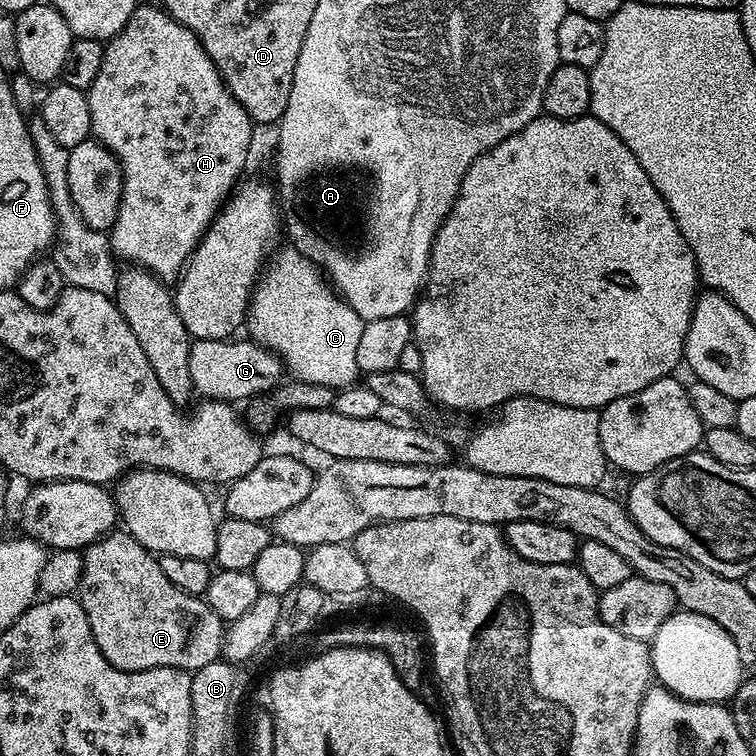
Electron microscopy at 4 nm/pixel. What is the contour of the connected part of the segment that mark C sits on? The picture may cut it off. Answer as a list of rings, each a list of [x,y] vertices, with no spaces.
[[[295,246],[284,248],[267,261],[262,275],[252,290],[246,317],[247,335],[275,354],[280,363],[297,381],[316,383],[339,390],[357,383],[361,375],[358,366],[358,342],[366,321],[340,297],[322,275],[321,269],[307,260]]]

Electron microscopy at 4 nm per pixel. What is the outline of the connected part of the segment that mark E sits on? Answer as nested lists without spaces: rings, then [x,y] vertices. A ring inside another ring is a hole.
[[[113,530],[89,544],[82,552],[84,565],[78,589],[82,610],[86,610],[86,622],[90,622],[90,634],[98,642],[98,650],[118,670],[137,672],[151,668],[181,668],[186,673],[196,672],[202,666],[221,659],[224,651],[225,621],[210,610],[199,596],[178,590],[166,574],[162,574],[159,559],[141,546],[133,536],[123,530]]]

